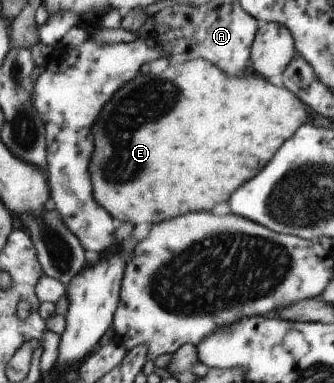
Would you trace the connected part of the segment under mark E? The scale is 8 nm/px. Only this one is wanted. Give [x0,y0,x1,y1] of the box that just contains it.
[90,58,303,226]

